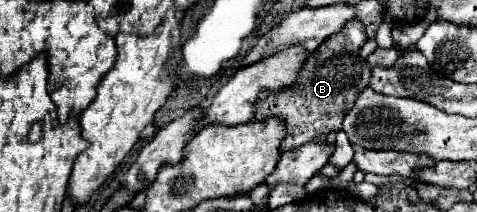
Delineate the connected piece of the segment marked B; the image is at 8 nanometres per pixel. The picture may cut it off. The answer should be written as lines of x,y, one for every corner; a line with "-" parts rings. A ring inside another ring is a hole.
355,19
349,21
339,33
331,35
317,51
305,61
295,87
283,93
271,93
257,101
255,119
281,117
287,125
287,137
283,139
281,151
291,151
307,141
323,139
331,131
339,131
343,117
353,109
359,93
369,85
371,69
365,59
359,57
359,49
367,41
365,25

